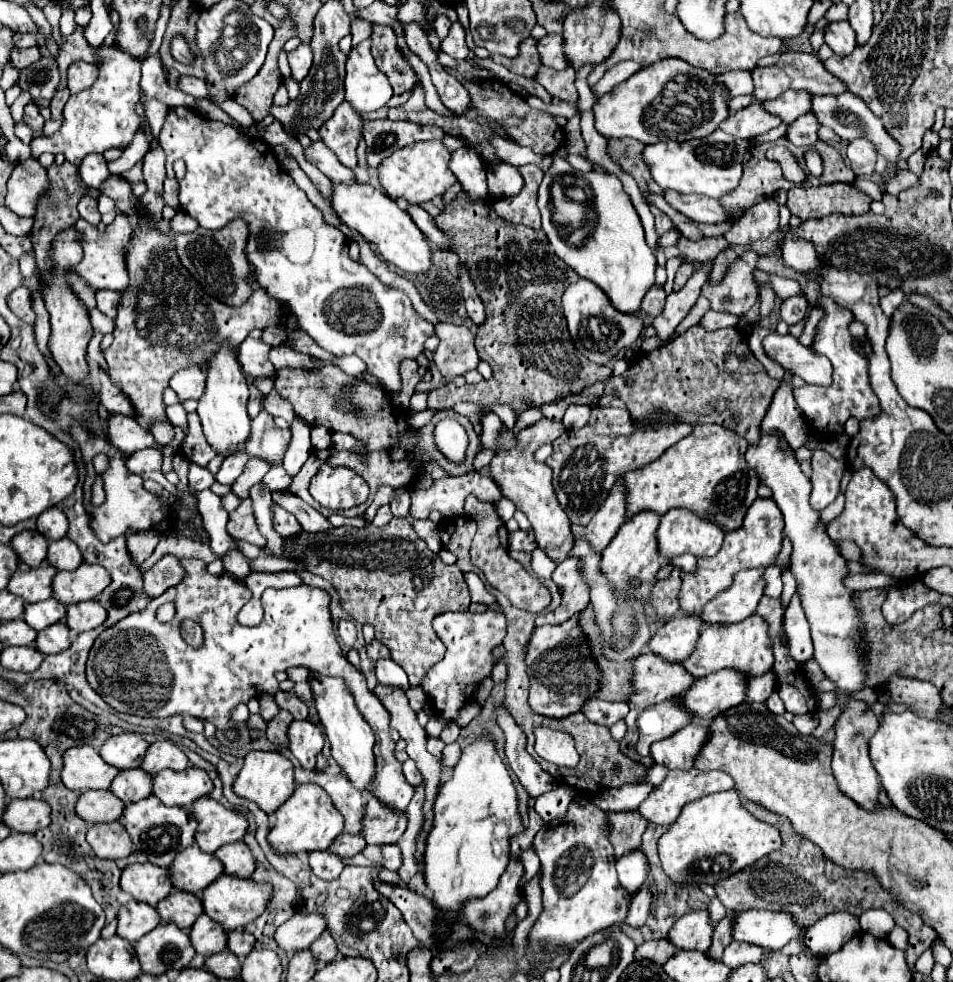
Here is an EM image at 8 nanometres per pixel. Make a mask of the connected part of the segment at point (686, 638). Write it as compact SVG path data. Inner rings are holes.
M698 615L672 617L650 639L650 651L660 655L664 661L682 663L690 657L690 651L694 651L702 625L704 623Z

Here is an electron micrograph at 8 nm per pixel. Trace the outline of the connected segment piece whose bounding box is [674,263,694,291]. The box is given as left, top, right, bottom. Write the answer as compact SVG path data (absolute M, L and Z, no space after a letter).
M684 263L678 271L676 271L676 279L674 279L674 291L682 289L682 285L688 281L688 277L694 273L694 265L692 263Z

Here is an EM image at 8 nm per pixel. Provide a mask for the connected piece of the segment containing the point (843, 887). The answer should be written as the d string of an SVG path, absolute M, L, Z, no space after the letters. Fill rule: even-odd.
M746 801L744 805L754 817L758 817L766 823L778 825L784 845L780 851L766 855L764 863L754 863L754 865L746 867L746 871L738 871L738 875L730 875L728 879L718 881L714 885L716 897L728 911L736 911L736 913L746 911L746 909L788 911L794 915L794 919L802 927L810 927L812 923L816 923L818 919L822 919L824 915L834 913L834 911L850 911L852 915L860 915L862 911L872 909L872 907L886 909L892 915L892 919L900 927L904 927L910 935L910 947L906 949L908 965L914 965L916 959L936 939L936 931L932 927L924 925L924 921L918 915L912 915L900 903L894 903L890 899L890 895L874 881L874 877L840 877L840 875L832 877L832 871L838 867L822 855L818 845L810 843L810 839L806 839L804 835L798 835L798 831L794 831L792 823L786 817L766 811L766 807L762 807L754 801ZM806 883L810 883L812 887L806 887Z

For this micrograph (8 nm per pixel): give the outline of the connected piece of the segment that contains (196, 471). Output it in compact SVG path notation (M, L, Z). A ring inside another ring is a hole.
M190 461L188 479L196 491L202 491L202 489L210 489L210 485L214 483L214 473L210 473L206 467L200 467L198 463Z

